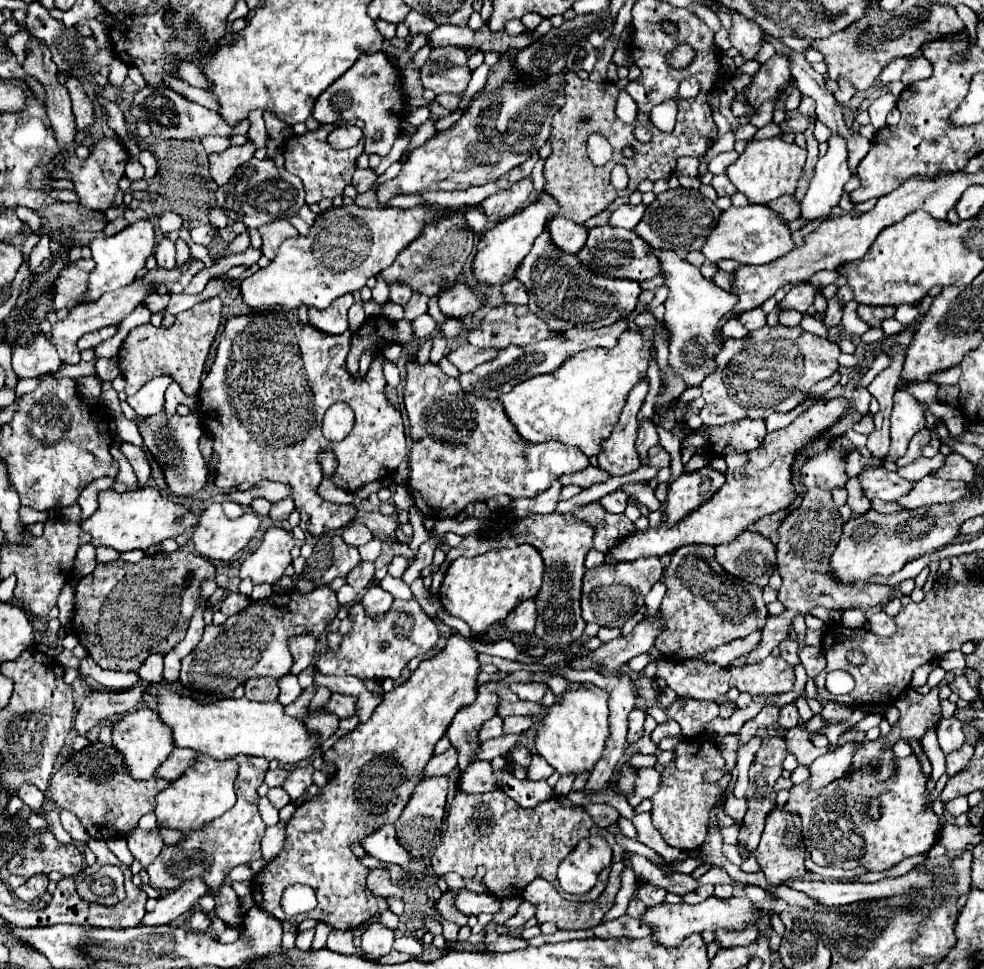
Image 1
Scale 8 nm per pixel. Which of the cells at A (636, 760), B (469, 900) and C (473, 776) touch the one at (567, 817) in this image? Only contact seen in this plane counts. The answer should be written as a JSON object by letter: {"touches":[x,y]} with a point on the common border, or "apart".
{"A":"apart","B":{"touches":[493,895]},"C":{"touches":[476,793]}}

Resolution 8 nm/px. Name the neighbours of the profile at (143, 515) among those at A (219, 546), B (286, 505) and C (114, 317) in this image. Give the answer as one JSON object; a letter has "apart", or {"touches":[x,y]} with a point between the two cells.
{"A":{"touches":[196,524]},"B":"apart","C":"apart"}

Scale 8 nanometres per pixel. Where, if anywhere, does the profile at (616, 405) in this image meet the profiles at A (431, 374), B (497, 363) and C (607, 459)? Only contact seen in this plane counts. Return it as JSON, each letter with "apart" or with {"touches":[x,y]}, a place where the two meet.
{"A":{"touches":[537,442]},"B":{"touches":[563,363]},"C":{"touches":[620,415]}}

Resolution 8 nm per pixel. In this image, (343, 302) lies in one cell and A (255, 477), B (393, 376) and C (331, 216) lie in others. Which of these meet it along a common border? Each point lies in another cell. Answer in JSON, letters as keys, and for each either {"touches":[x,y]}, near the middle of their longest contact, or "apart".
{"A":{"touches":[326,333]},"B":"apart","C":{"touches":[330,302]}}

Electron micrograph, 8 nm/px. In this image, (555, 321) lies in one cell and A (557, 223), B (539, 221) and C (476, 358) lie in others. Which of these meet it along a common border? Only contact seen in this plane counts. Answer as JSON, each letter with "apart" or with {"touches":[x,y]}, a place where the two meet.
{"A":{"touches":[556,244]},"B":{"touches":[529,250]},"C":"apart"}

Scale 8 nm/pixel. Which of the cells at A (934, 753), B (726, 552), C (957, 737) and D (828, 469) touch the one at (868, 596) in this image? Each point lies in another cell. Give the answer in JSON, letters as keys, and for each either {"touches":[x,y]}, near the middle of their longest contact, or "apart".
{"A":"apart","B":{"touches":[775,557]},"C":"apart","D":{"touches":[819,488]}}

